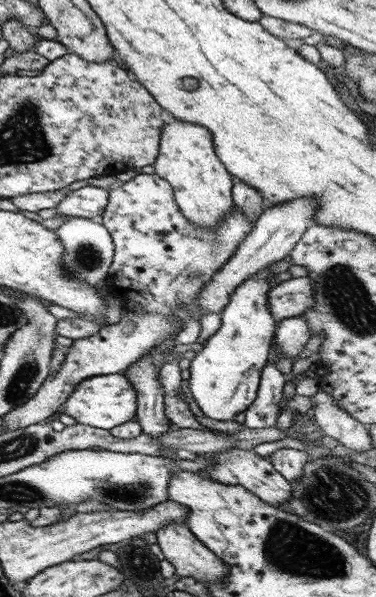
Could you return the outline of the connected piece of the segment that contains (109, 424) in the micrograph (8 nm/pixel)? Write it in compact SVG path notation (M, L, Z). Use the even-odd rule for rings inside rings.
M115 373L94 376L79 381L64 405L63 413L74 417L76 423L110 431L113 427L137 419L137 390L124 375Z

